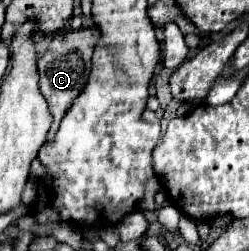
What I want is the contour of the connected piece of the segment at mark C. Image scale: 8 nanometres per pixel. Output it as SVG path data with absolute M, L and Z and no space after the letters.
M99 29L67 31L67 33L61 33L61 35L55 35L49 49L39 59L39 65L37 65L39 67L39 91L47 99L49 111L53 115L53 125L49 129L47 143L51 143L55 139L61 117L67 113L67 109L73 105L75 97L79 97L83 87L87 85L87 75L91 71L91 57L93 57L93 51L95 51L95 45L99 43L99 39L101 39Z

